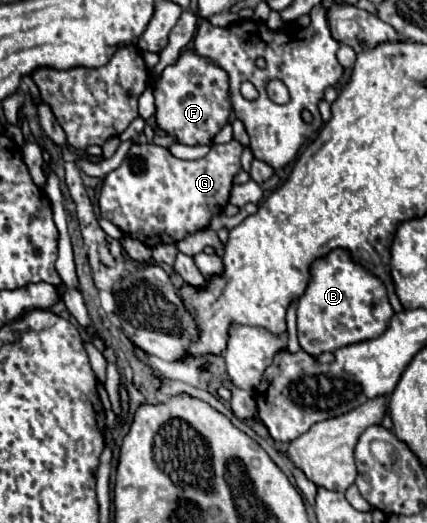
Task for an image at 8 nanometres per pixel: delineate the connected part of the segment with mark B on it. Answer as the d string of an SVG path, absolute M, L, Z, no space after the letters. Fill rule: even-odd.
M333 250L311 266L311 284L297 304L299 344L305 352L311 352L311 356L333 352L335 348L379 336L391 316L393 308L383 282L365 268L359 268L347 252Z

